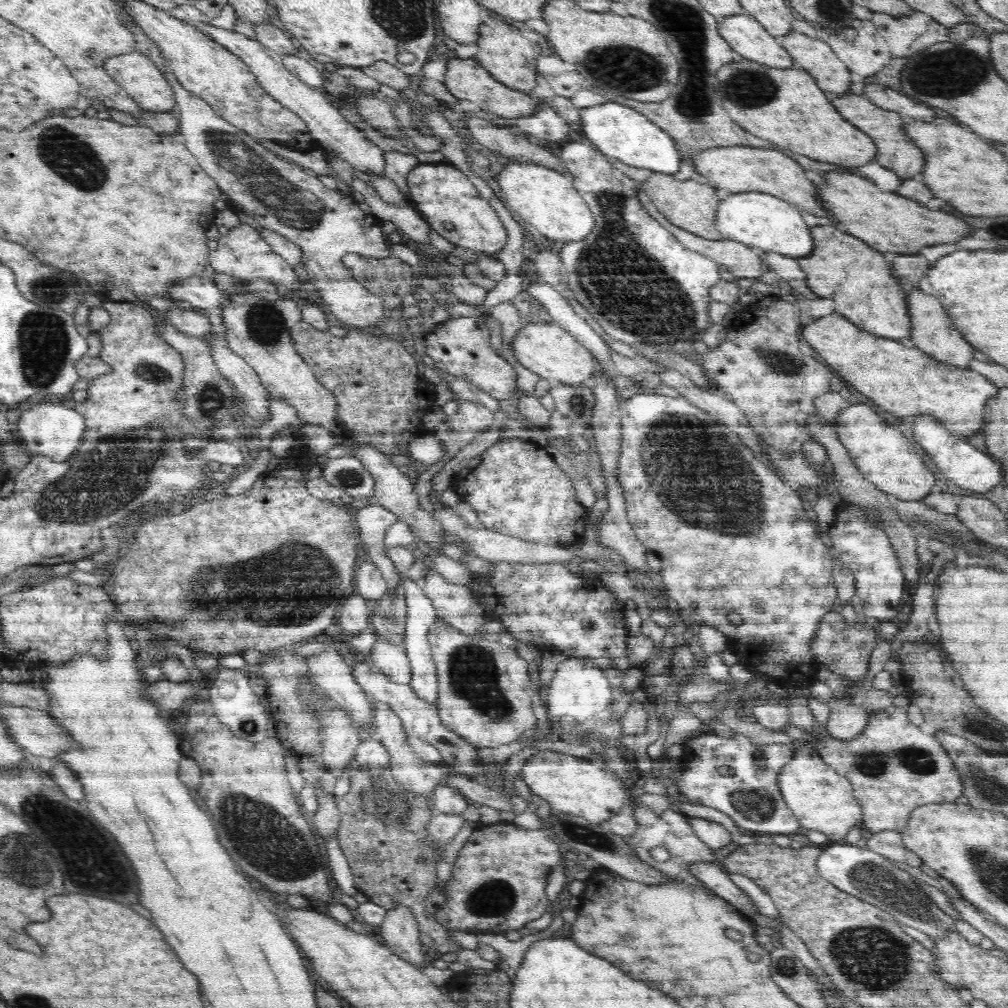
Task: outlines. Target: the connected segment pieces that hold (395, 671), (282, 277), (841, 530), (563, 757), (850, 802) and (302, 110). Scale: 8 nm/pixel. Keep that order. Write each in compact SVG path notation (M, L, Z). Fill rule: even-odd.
M377 636L370 662L394 684L408 685L411 681L411 664L402 644L396 645Z
M240 224L240 226L230 230L227 235L221 236L219 245L215 251L209 251L208 262L215 272L228 274L245 282L248 280L258 280L264 278L270 284L275 284L285 291L298 290L301 282L293 267L291 267L278 253L271 250L268 243L264 242L256 229Z
M856 507L839 509L827 533L833 548L840 554L839 560L854 575L856 594L851 598L854 611L880 621L894 618L904 594L904 574L888 535L868 526Z
M545 749L536 752L536 756L526 760L522 768L522 778L534 794L548 800L554 812L570 810L572 816L578 816L593 824L601 824L617 816L630 798L630 794L622 789L620 780L614 780L608 772L600 770L595 761L578 760L569 754L558 754L557 751Z
M812 746L798 747L792 757L792 764L780 774L780 792L795 814L802 831L814 830L828 837L829 843L842 843L853 826L861 826L862 809L856 802L854 788L847 778L840 776L816 754Z
M200 23L199 28L222 44L224 48L239 56L251 69L251 73L257 78L263 89L274 100L280 101L280 104L295 112L305 122L305 126L309 128L309 135L318 142L320 147L326 151L334 150L340 159L349 162L356 172L364 178L374 173L385 175L384 153L386 152L382 151L379 146L374 146L372 142L368 142L363 129L356 130L356 126L350 126L342 118L342 114L330 102L326 102L326 98L318 90L314 90L314 87L290 72L282 62L282 55L264 47L259 41L249 39L236 31L203 23Z

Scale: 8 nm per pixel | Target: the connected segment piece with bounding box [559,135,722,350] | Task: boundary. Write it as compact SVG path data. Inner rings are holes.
M583 135L574 140L572 136L566 138L566 144L560 148L560 160L572 174L574 187L596 221L588 236L565 241L559 249L563 275L573 298L588 310L610 338L635 348L664 349L678 341L693 341L697 332L707 331L712 325L708 309L710 288L722 280L717 262L700 253L689 252L652 212L648 212L648 204L640 200L642 183L616 169Z

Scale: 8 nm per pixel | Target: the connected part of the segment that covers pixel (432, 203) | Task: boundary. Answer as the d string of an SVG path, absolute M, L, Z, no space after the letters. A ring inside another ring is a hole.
M447 160L419 163L410 171L407 185L410 203L415 205L434 232L438 232L453 245L468 248L475 254L485 252L496 255L508 242L506 229L490 202L482 198L468 177ZM444 224L453 224L455 231L446 231Z

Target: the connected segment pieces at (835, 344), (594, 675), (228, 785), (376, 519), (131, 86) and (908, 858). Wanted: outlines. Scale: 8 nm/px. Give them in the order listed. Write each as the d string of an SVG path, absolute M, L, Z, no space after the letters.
M830 314L820 320L817 318L816 321L803 328L802 336L810 347L828 363L828 368L833 370L837 376L846 378L858 392L872 398L878 406L882 406L884 410L888 410L900 418L914 416L914 414L932 414L932 416L936 416L936 420L940 420L942 424L946 425L948 432L953 432L961 437L966 436L966 438L974 436L980 428L985 426L985 405L998 392L998 388L979 372L942 364L908 342L876 338L876 336L856 328L852 322L848 322L840 314Z
M568 657L557 666L557 671L548 685L546 696L547 714L553 720L560 720L564 716L572 717L577 724L587 723L596 714L606 710L612 703L617 690L611 686L606 673L591 663L584 663L585 657Z
M208 702L190 706L188 722L182 734L184 740L180 748L183 756L196 761L201 770L201 782L196 790L210 810L213 828L218 832L220 844L224 844L224 848L232 852L232 860L236 860L236 866L242 872L246 872L246 876L260 880L262 888L272 888L272 892L283 892L289 898L322 900L328 904L335 900L328 885L331 872L325 855L318 847L314 836L316 832L312 831L312 826L301 813L301 802L287 779L284 760L284 752L287 750L280 740L266 738L263 742L255 744L259 746L254 746L238 738L228 725L219 720L213 705Z
M370 504L359 511L351 511L356 532L368 552L369 560L378 567L386 581L387 590L395 590L400 574L385 554L384 536L392 524L398 522L396 514L378 504Z
M136 49L128 53L121 53L120 56L109 57L104 61L104 69L126 94L135 100L141 110L150 112L171 112L174 110L174 89L150 58L139 53Z
M896 831L876 833L868 840L867 848L892 861L908 864L908 866L920 867L923 864L918 855L904 847L902 834Z

